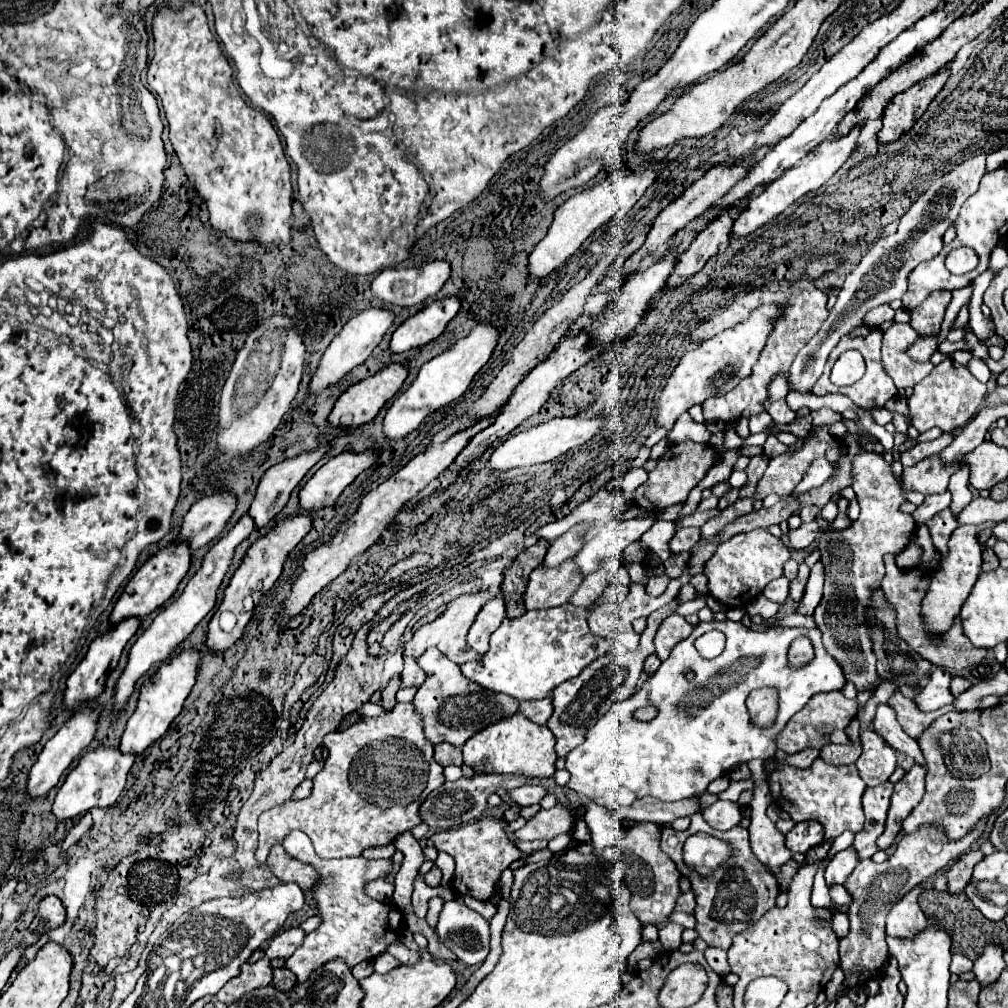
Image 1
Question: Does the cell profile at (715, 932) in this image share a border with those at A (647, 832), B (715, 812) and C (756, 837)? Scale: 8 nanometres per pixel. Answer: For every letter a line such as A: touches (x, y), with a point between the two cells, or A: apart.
A: touches (667, 854)
B: touches (713, 826)
C: touches (754, 853)

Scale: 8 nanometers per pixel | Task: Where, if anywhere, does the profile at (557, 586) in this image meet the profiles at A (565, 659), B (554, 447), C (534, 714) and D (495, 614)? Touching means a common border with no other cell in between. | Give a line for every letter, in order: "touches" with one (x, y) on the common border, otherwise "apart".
A: touches (548, 608)
B: apart
C: apart
D: apart

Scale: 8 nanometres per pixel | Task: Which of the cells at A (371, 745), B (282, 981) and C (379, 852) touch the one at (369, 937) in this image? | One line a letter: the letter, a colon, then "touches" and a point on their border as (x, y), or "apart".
A: touches (325, 858)
B: touches (291, 971)
C: touches (374, 859)

